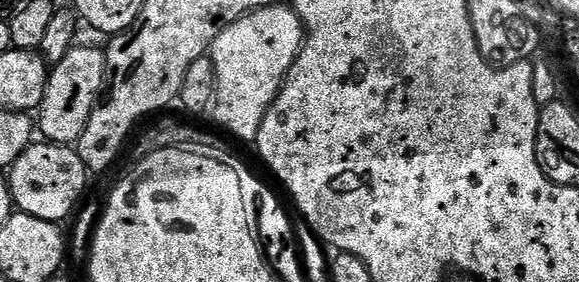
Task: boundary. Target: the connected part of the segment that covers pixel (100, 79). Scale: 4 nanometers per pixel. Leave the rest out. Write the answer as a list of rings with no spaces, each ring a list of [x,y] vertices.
[[[74,45],[58,64],[51,67],[45,96],[39,108],[39,131],[44,142],[62,145],[76,144],[81,138],[83,129],[87,129],[87,121],[97,106],[106,86],[105,52],[93,47]]]

